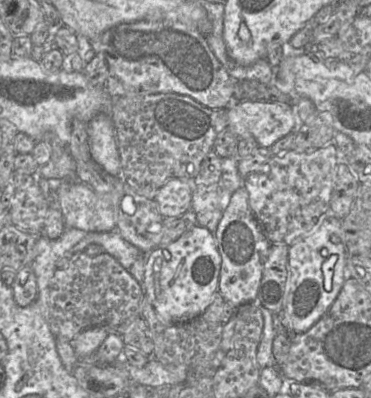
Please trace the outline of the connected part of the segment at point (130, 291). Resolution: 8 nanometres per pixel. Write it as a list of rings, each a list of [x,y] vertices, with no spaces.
[[[69,254],[65,267],[57,268],[50,281],[48,323],[52,334],[72,342],[82,331],[104,327],[121,337],[141,313],[142,290],[138,281],[111,255]]]

